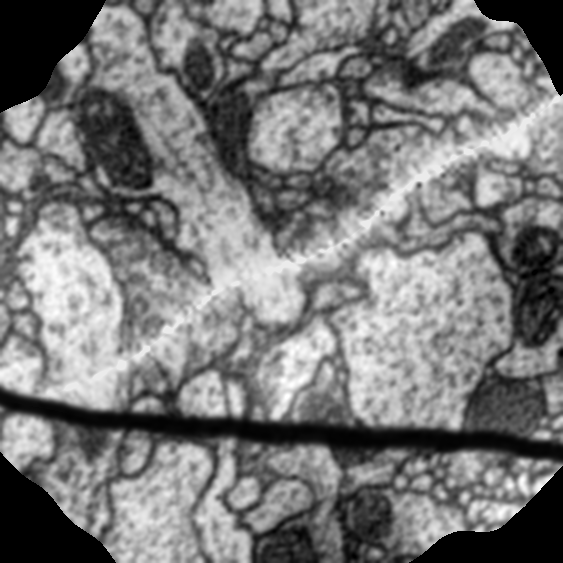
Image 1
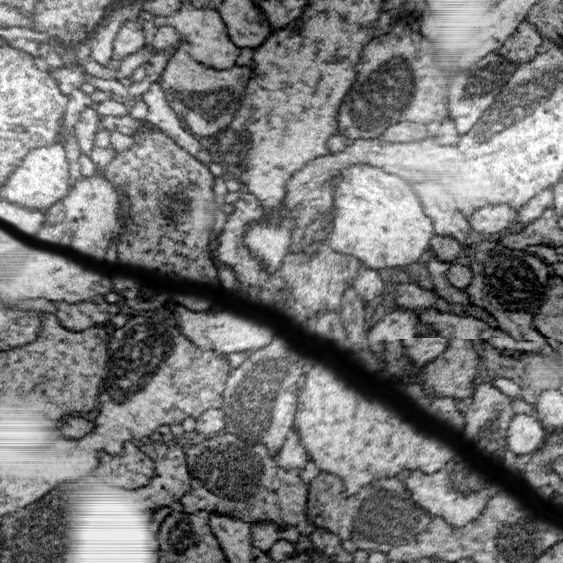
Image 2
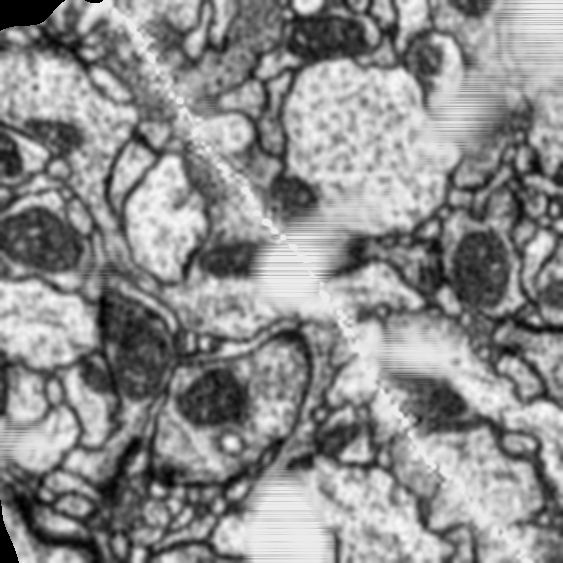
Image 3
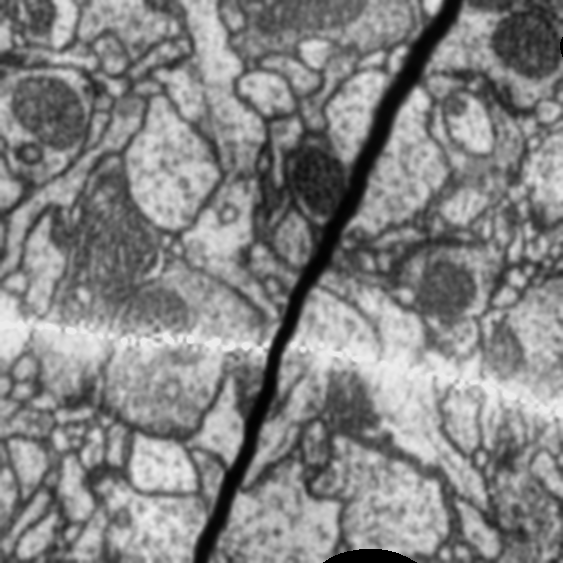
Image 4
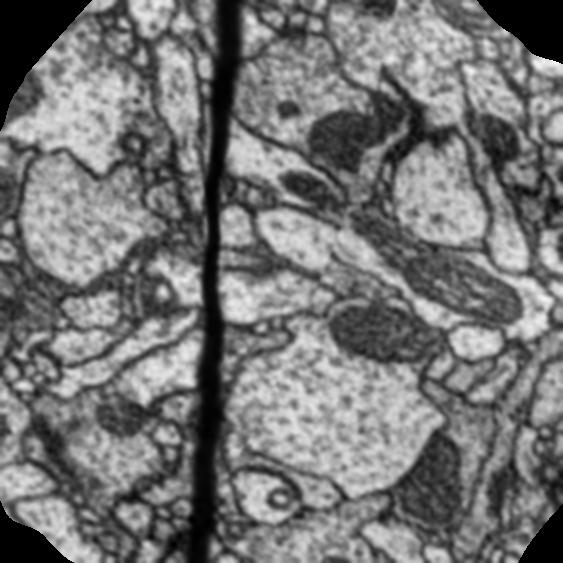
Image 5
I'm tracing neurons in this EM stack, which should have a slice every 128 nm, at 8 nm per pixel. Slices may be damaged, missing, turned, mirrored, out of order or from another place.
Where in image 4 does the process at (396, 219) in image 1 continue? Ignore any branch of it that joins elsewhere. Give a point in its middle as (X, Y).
(270, 92)

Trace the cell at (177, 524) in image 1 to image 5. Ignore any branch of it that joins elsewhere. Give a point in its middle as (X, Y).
(74, 227)

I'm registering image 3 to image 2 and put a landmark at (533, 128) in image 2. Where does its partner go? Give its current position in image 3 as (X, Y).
(36, 92)

